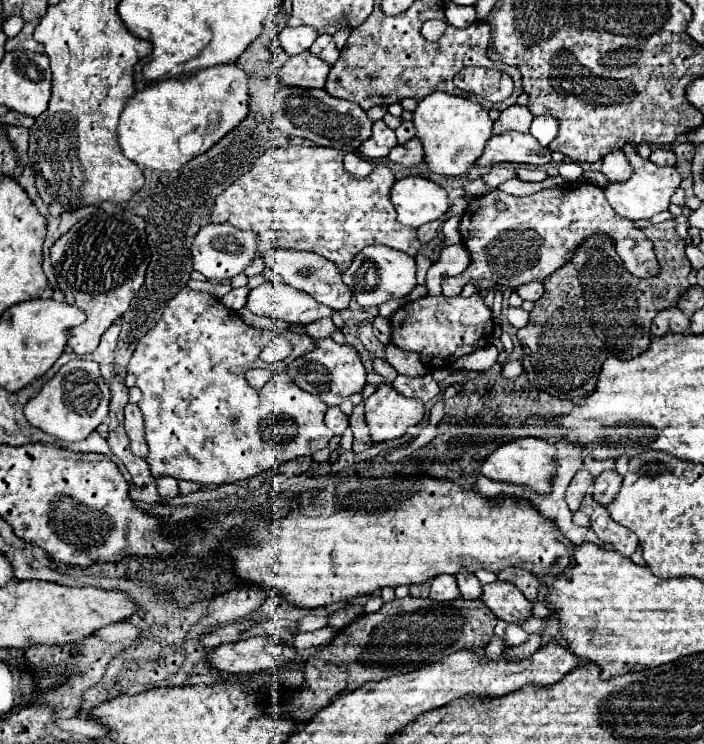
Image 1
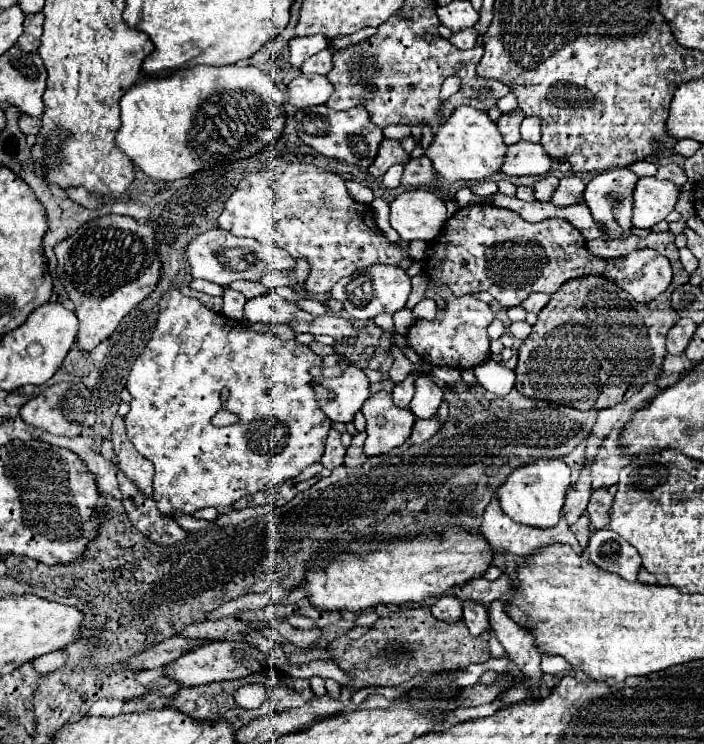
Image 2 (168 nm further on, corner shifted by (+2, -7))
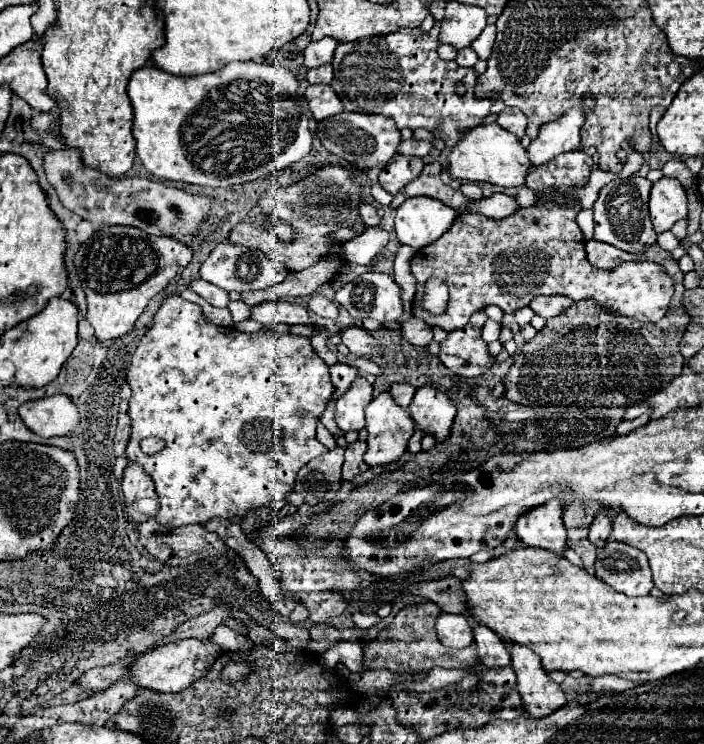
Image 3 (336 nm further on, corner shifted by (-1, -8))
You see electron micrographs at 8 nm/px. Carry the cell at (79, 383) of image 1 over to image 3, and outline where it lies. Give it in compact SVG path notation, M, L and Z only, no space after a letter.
M50 395L20 405L18 415L24 425L40 437L68 435L80 423L80 411L68 395Z

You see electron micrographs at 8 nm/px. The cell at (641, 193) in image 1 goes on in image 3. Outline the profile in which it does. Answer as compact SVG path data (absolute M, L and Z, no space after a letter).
M662 177L652 185L650 191L650 219L656 233L668 231L678 219L688 213L686 191L676 179Z

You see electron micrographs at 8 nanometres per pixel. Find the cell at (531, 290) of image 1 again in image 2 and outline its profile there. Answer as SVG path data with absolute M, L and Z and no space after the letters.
M531 294L521 306L527 310L527 312L533 312L533 314L539 314L541 308L545 308L545 304L551 300L549 294Z

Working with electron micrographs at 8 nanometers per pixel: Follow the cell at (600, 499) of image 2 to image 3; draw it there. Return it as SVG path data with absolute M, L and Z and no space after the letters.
M602 509L596 517L594 517L594 521L592 521L592 525L590 525L590 535L588 535L588 539L596 545L596 547L600 547L600 545L604 545L604 541L610 537L610 531L612 531L612 511L610 509Z

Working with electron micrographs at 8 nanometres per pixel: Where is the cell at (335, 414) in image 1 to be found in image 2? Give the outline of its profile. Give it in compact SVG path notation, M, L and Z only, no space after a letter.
M331 430L325 442L325 454L321 458L321 464L327 470L333 470L343 464L343 454L345 454L345 446L341 444L341 434L337 430Z

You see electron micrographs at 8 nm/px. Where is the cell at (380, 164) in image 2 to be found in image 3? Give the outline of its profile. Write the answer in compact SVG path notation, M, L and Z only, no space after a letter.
M394 155L392 161L386 165L386 171L380 173L380 185L390 193L396 195L404 189L404 185L420 175L424 167L424 161L420 157L408 157L408 155Z

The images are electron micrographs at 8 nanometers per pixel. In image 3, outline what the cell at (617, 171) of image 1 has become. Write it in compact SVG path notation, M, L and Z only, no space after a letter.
M630 175L612 179L594 203L594 239L602 243L610 243L628 253L642 253L652 243L656 243L658 234L652 229L648 215L648 195L652 183L646 177Z

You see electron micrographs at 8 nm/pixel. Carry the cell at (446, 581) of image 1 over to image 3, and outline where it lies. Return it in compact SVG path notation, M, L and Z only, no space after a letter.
M440 613L436 619L436 635L442 645L452 649L462 649L472 643L472 627L466 615Z

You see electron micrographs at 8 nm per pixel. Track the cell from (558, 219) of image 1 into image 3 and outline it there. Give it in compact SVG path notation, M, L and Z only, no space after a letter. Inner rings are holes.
M564 153L560 157L554 157L554 161L550 161L548 165L542 165L540 169L534 169L528 173L526 177L526 186L542 193L548 189L554 189L564 193L567 198L566 207L554 207L554 205L534 205L534 207L524 207L518 209L514 215L504 217L504 219L490 219L482 213L460 213L452 227L444 233L444 237L440 237L438 241L434 241L428 247L422 247L414 259L410 261L412 267L412 275L416 277L416 297L414 297L414 315L424 319L428 325L438 325L444 331L450 329L460 329L468 323L470 315L476 309L482 309L486 305L498 305L504 313L514 313L520 307L530 305L530 301L536 295L564 295L570 297L572 301L580 301L580 299L596 299L602 307L606 307L608 311L620 313L620 315L630 315L636 317L638 321L644 323L656 323L664 317L668 303L672 299L674 293L674 281L670 279L670 275L664 271L664 267L660 263L654 261L624 261L618 265L618 269L596 269L588 263L586 253L584 253L584 235L580 231L580 227L576 222L576 216L582 209L572 197L570 197L570 189L574 185L584 185L588 180L588 175L592 171L592 157L586 153ZM438 277L442 279L448 289L450 289L450 301L444 313L434 315L430 311L426 311L422 307L422 299L424 299L424 285L428 279Z

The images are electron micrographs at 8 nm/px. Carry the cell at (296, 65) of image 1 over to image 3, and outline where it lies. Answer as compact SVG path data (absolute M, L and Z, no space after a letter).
M310 85L304 93L314 119L324 119L342 111L342 101L330 85Z

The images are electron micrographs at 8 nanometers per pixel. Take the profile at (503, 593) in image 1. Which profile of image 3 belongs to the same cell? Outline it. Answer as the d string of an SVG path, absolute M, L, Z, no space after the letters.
M510 641L508 651L518 677L518 693L530 717L546 717L548 713L554 713L554 709L560 709L560 705L568 703L566 693L558 683L550 681L536 653L532 653L524 645L516 645Z

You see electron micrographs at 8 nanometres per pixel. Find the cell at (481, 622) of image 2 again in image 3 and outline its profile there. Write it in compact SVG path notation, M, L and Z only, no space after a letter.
M474 623L472 625L474 631L474 643L478 647L478 657L480 663L486 667L504 667L510 665L510 653L504 645L504 641L500 641L500 637L496 633L492 633L492 629Z

